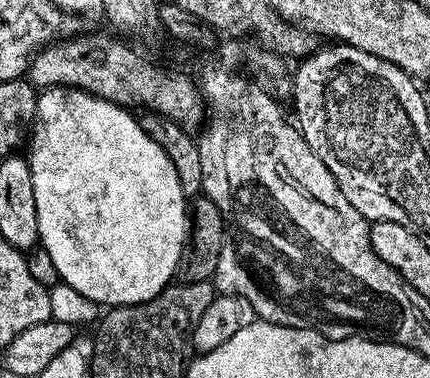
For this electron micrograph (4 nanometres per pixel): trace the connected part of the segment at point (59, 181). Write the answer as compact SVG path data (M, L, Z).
M54 87L46 89L38 96L37 114L33 116L31 140L28 142L27 160L31 167L31 187L35 187L35 215L39 219L39 245L51 255L51 263L55 263L58 278L64 284L75 287L79 295L87 295L98 307L116 307L134 305L147 299L155 299L174 280L177 264L181 262L181 253L185 250L185 239L189 235L189 214L187 198L183 187L179 187L179 175L175 175L175 167L171 159L167 159L167 151L143 131L140 120L132 117L130 110L124 105L116 105L107 99L97 97L85 89Z

